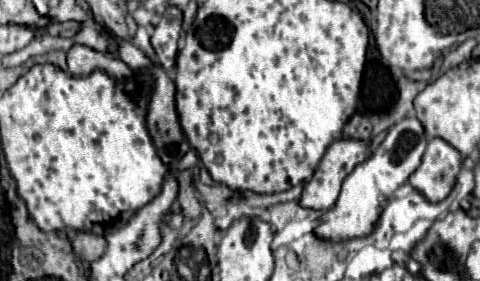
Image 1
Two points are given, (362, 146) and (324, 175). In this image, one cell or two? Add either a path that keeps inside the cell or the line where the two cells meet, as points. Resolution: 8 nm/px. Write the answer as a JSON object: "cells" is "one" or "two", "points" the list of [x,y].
{"cells":"one","points":[[337,163]]}

